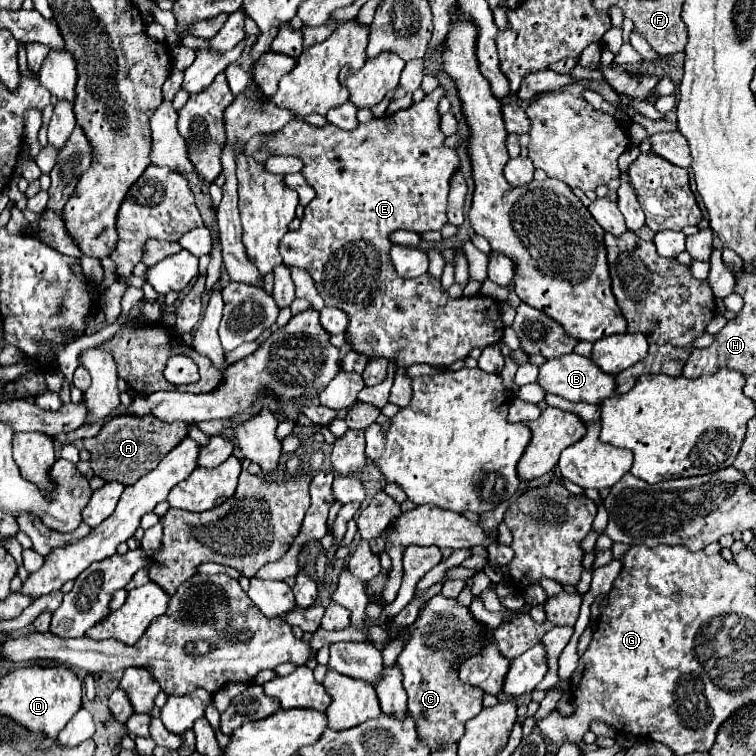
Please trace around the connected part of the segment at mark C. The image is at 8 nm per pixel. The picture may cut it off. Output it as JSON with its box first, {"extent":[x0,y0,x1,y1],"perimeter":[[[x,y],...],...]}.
{"extent":[397,594,489,750],"perimeter":[[[441,594],[433,596],[417,622],[403,630],[403,636],[409,642],[399,654],[397,664],[403,672],[403,688],[409,696],[407,710],[415,714],[419,736],[431,746],[431,750],[443,742],[457,742],[463,736],[465,722],[483,710],[483,690],[459,682],[455,668],[455,660],[465,660],[467,654],[473,656],[489,644],[481,634],[483,628],[471,618],[469,608],[459,606],[453,598],[445,598]]]}

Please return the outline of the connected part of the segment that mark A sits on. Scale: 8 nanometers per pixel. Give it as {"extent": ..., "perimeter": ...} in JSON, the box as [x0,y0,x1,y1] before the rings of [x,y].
{"extent":[83,418,189,486],"perimeter":[[[111,418],[103,430],[89,440],[83,440],[83,446],[91,452],[91,468],[95,476],[103,478],[105,482],[121,482],[123,486],[129,486],[131,482],[137,482],[143,474],[151,472],[167,452],[171,452],[175,446],[179,446],[181,440],[185,440],[189,434],[187,422],[159,422],[157,418]]]}

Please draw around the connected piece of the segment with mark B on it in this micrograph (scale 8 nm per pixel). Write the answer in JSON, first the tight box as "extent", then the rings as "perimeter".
{"extent":[539,354,615,404],"perimeter":[[[567,354],[561,358],[549,358],[545,364],[539,366],[539,386],[549,392],[557,394],[571,402],[591,402],[601,404],[605,398],[615,396],[615,380],[611,374],[599,370],[591,358],[579,356],[579,354]]]}

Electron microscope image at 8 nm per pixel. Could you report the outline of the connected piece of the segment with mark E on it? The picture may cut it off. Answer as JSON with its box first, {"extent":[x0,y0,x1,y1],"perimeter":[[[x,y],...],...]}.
{"extent":[263,88,503,368],"perimeter":[[[437,88],[435,92],[431,92],[427,98],[423,98],[419,104],[413,104],[411,108],[407,110],[401,110],[393,116],[383,116],[383,118],[377,118],[377,120],[371,120],[367,124],[359,124],[357,128],[353,130],[341,130],[341,128],[335,128],[331,124],[325,124],[321,128],[317,126],[311,126],[307,122],[301,122],[301,120],[291,120],[289,124],[285,124],[279,132],[275,132],[267,144],[263,144],[263,148],[275,152],[275,154],[291,154],[291,156],[297,156],[305,162],[305,168],[303,168],[303,174],[305,174],[305,180],[315,188],[317,196],[313,198],[313,204],[307,204],[305,206],[305,218],[301,220],[301,228],[297,232],[287,232],[281,242],[279,242],[279,252],[283,256],[283,262],[289,264],[289,266],[297,266],[297,268],[303,268],[311,274],[313,282],[315,282],[315,288],[319,292],[319,296],[323,298],[325,306],[335,306],[339,310],[343,310],[349,318],[349,326],[345,330],[345,340],[347,344],[351,346],[351,350],[355,350],[357,354],[363,354],[367,356],[369,360],[379,360],[379,358],[387,358],[389,362],[395,360],[395,366],[397,368],[409,368],[413,364],[453,364],[455,360],[465,360],[469,356],[469,352],[473,348],[487,348],[487,346],[493,346],[501,340],[503,336],[503,322],[501,322],[501,308],[499,308],[499,302],[489,298],[489,296],[483,296],[483,294],[477,294],[477,296],[471,296],[471,298],[449,298],[449,294],[443,290],[441,282],[437,278],[433,278],[431,274],[423,274],[419,278],[413,278],[413,280],[403,280],[395,274],[393,266],[391,266],[391,258],[387,254],[387,248],[391,246],[389,242],[389,234],[393,230],[399,230],[399,228],[407,228],[407,230],[415,230],[415,232],[423,232],[423,230],[441,230],[447,220],[445,220],[445,206],[447,206],[447,194],[449,194],[449,180],[451,176],[455,174],[455,170],[459,168],[459,158],[457,158],[457,152],[453,148],[445,148],[443,146],[443,140],[445,136],[441,134],[439,130],[439,114],[437,114],[437,104],[439,104],[439,98],[443,96],[443,88]]]}

